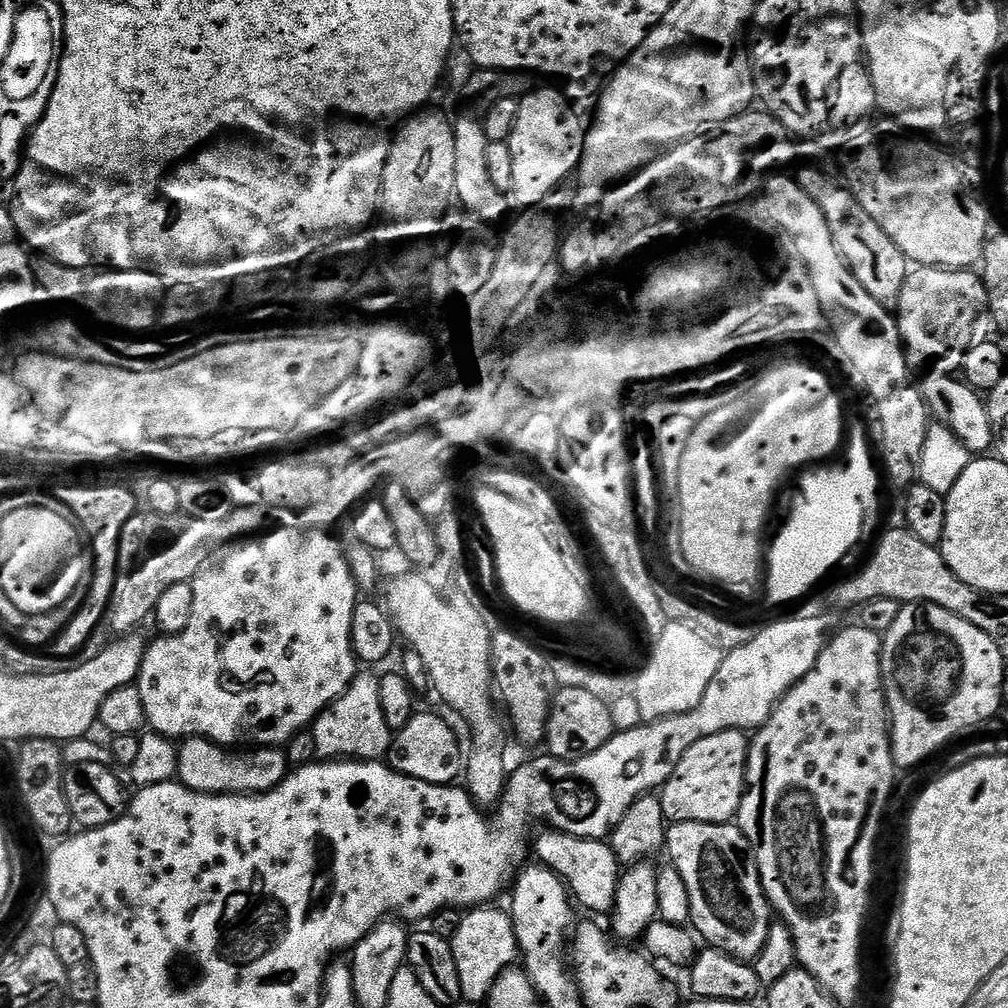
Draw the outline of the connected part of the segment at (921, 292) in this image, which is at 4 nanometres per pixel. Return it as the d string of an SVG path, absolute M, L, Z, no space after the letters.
M920 266L905 278L894 312L909 365L913 369L932 368L928 370L938 376L956 374L964 367L964 355L977 343L980 319L988 312L986 286L972 270Z

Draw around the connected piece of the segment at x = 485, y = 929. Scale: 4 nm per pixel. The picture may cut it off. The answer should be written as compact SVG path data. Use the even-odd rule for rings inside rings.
M494 906L471 909L452 934L451 942L458 967L459 981L462 983L463 1001L480 1005L487 999L497 977L511 969L520 958L512 917L507 911L496 910Z

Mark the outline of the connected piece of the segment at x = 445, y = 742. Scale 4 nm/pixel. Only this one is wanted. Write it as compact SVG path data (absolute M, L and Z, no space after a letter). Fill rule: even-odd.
M413 711L412 717L392 737L392 748L387 763L403 776L418 778L431 784L455 785L461 779L466 756L460 753L460 740L456 732L436 712Z

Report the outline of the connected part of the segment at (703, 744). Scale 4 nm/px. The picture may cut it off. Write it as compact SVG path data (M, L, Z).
M723 732L702 738L682 754L682 762L659 793L665 821L726 824L740 815L740 803L748 782L749 737L743 732Z

